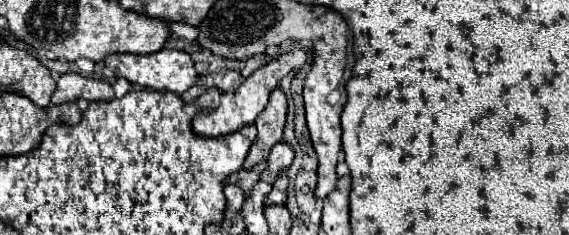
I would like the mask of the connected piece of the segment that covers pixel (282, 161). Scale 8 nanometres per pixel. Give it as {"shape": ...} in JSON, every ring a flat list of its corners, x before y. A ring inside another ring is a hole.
{"shape":[[277,143,273,149,271,149,271,155,269,155,269,167,261,173,261,181,265,181,265,183,275,183,275,179,283,173,283,171,287,171,289,167,291,167,291,163,293,163,293,157,295,157,295,153,293,153,293,149,287,145,287,143]]}

